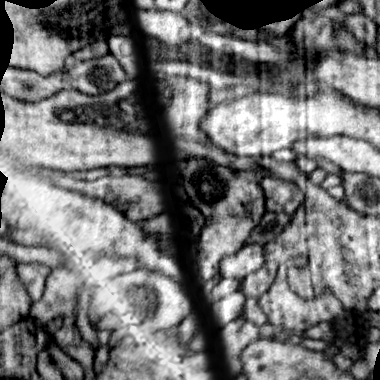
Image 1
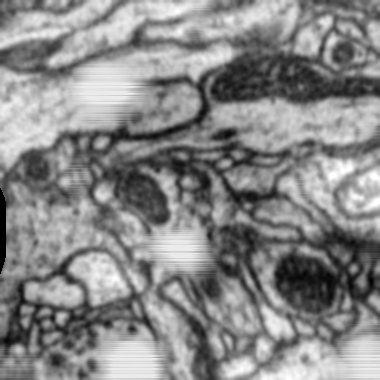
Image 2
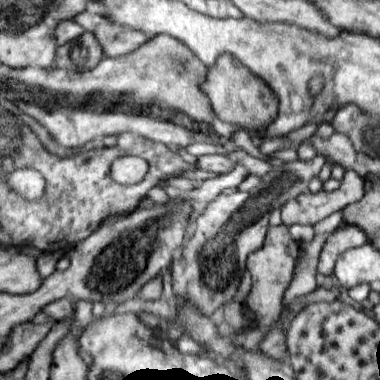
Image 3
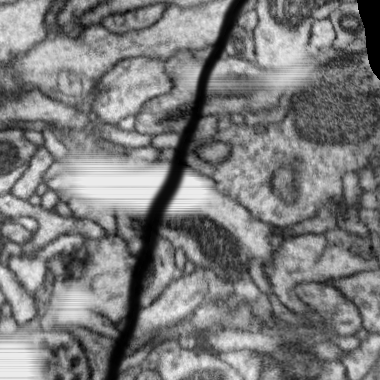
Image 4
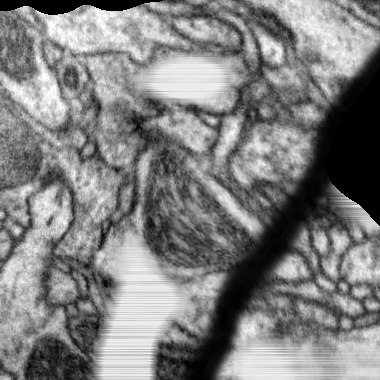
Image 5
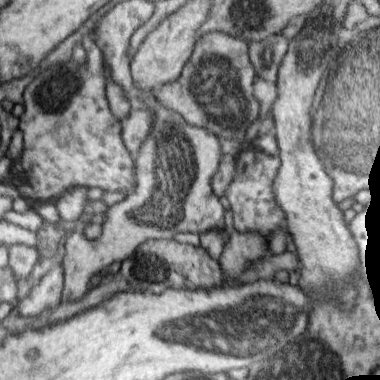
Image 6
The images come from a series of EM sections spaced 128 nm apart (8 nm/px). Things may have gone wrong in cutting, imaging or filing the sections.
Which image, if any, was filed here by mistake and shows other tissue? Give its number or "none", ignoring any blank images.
none

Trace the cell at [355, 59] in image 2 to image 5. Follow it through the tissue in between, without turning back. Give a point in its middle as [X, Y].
[72, 77]

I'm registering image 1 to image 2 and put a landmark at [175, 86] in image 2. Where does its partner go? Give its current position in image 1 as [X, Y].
[212, 108]

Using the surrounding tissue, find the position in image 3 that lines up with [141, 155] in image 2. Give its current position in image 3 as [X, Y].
[278, 145]

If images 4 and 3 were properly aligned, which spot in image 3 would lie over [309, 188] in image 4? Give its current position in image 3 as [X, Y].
[36, 212]

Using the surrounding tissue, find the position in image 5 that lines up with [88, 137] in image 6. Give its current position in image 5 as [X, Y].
[271, 151]

